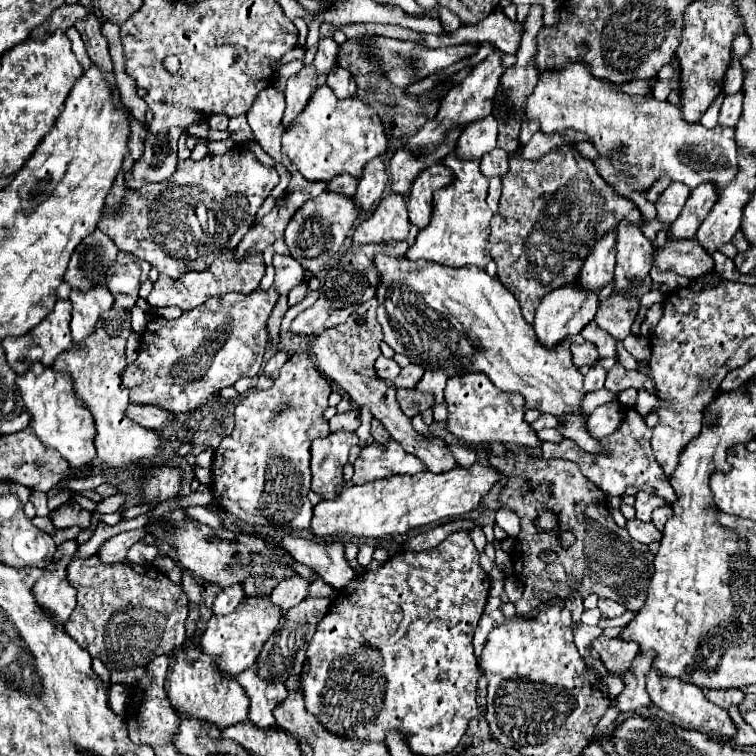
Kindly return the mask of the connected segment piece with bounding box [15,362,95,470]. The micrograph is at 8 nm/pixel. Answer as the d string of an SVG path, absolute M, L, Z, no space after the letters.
M33 362L25 374L15 378L25 408L31 412L31 428L39 436L41 444L47 448L55 448L73 470L87 470L87 466L95 460L95 424L85 404L75 396L73 380L65 372L57 372L51 366L43 366L41 362Z

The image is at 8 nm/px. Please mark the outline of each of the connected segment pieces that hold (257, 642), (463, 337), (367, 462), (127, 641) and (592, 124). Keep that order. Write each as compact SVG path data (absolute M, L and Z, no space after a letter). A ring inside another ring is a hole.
M245 596L241 600L241 606L237 606L237 610L233 610L231 614L211 616L201 638L201 648L205 654L211 654L215 660L219 660L219 670L223 674L237 676L239 672L255 664L257 654L261 652L267 638L275 632L281 616L281 608L273 606L269 602L269 596Z
M377 254L375 266L381 272L381 286L377 288L377 322L383 328L383 342L387 342L397 354L405 354L413 364L423 366L425 370L441 370L445 376L459 376L467 372L481 372L499 390L517 392L525 398L527 410L539 410L543 414L553 414L563 430L561 434L573 440L589 454L607 454L597 438L593 438L585 428L585 414L581 410L583 404L583 374L571 362L569 340L561 342L557 350L545 350L541 342L537 342L535 330L525 322L519 310L519 302L515 296L499 282L499 278L491 278L485 268L479 266L463 266L449 268L441 264L433 264L427 260L409 260L405 256L391 258L387 254Z
M391 440L389 446L379 446L377 442L365 446L357 458L353 484L365 484L395 474L417 474L425 470L419 458L401 450L401 444Z
M73 558L69 564L69 582L77 588L77 606L63 630L75 638L81 648L85 648L93 658L99 658L105 666L109 666L111 658L157 658L161 654L169 654L173 648L185 642L185 620L187 620L187 596L181 586L173 584L165 572L161 572L153 564L133 564L133 562L117 562L113 566L105 566L101 558Z
M583 62L567 64L561 72L541 72L535 92L525 102L523 118L537 120L545 134L563 132L563 128L589 134L601 152L601 158L595 160L599 174L603 178L605 174L627 174L627 180L607 180L621 196L635 190L645 194L661 176L669 176L689 188L701 182L713 182L717 190L723 190L737 174L733 128L715 126L709 130L701 124L687 124L681 120L679 106L645 96L627 96L615 84L593 78ZM619 144L625 148L623 154L607 158L607 152ZM635 182L647 182L647 186L637 186Z

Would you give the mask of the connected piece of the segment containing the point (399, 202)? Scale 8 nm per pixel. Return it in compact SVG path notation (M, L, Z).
M401 194L385 196L375 212L365 218L353 232L355 244L369 244L369 242L391 242L391 240L405 240L409 234L411 222L407 218L407 200Z

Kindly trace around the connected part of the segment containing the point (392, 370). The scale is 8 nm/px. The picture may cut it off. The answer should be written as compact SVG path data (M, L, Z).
M379 356L379 358L375 360L375 376L377 376L379 380L393 382L393 380L397 378L399 370L401 370L399 364L393 362L393 360L389 360L389 358L385 358L385 356Z

